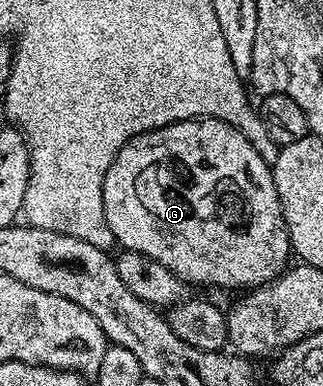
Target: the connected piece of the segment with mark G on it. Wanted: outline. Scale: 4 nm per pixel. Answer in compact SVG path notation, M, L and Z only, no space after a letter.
M195 117L193 121L176 121L173 125L167 125L161 129L155 129L149 133L143 133L137 137L132 137L126 144L118 151L118 155L110 163L110 171L106 171L106 179L104 180L104 186L102 187L102 203L104 204L105 221L110 227L110 231L116 236L117 242L123 246L127 252L141 253L146 255L150 259L154 259L158 263L162 263L162 267L166 267L172 272L175 277L179 277L181 281L192 285L217 285L220 289L240 289L236 291L247 291L249 289L257 289L259 285L269 285L275 277L279 277L285 269L289 268L290 260L293 256L292 245L288 242L288 228L284 222L284 216L282 215L282 207L280 206L280 200L278 199L278 191L274 187L274 179L272 178L272 167L266 163L266 159L262 159L262 155L258 155L258 151L254 151L254 147L250 143L250 139L246 139L246 135L242 135L242 131L238 131L230 123L225 121L219 121L213 117Z

